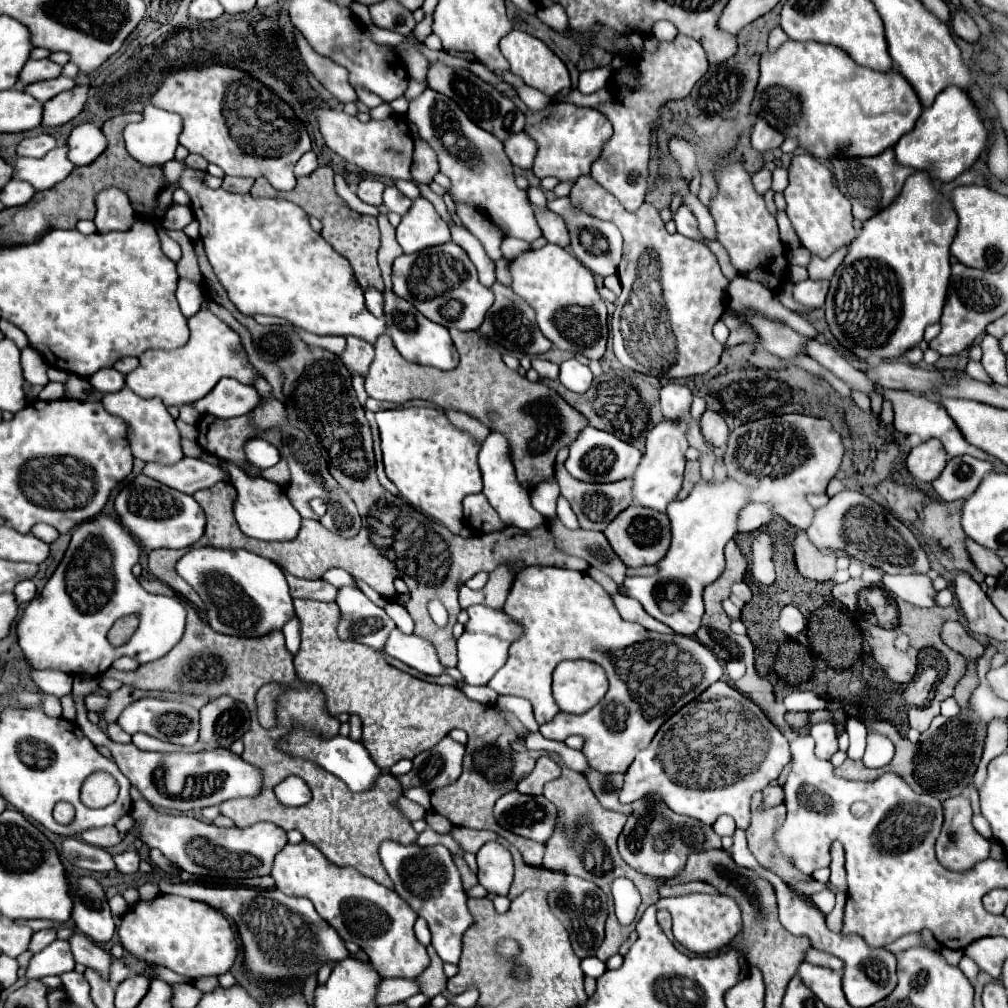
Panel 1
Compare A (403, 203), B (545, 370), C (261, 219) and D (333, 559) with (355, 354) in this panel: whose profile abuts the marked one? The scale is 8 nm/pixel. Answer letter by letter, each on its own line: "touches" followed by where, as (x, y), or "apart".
A: apart
B: apart
C: touches (360, 338)
D: touches (343, 365)

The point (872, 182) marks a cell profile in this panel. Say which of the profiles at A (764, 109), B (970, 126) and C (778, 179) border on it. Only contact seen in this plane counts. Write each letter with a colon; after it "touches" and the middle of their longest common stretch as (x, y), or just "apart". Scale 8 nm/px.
A: touches (862, 156)
B: touches (901, 165)
C: apart

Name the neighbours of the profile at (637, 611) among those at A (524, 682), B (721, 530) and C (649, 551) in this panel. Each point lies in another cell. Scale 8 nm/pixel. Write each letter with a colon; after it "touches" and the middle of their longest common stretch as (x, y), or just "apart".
A: touches (636, 622)
B: touches (650, 614)
C: apart

